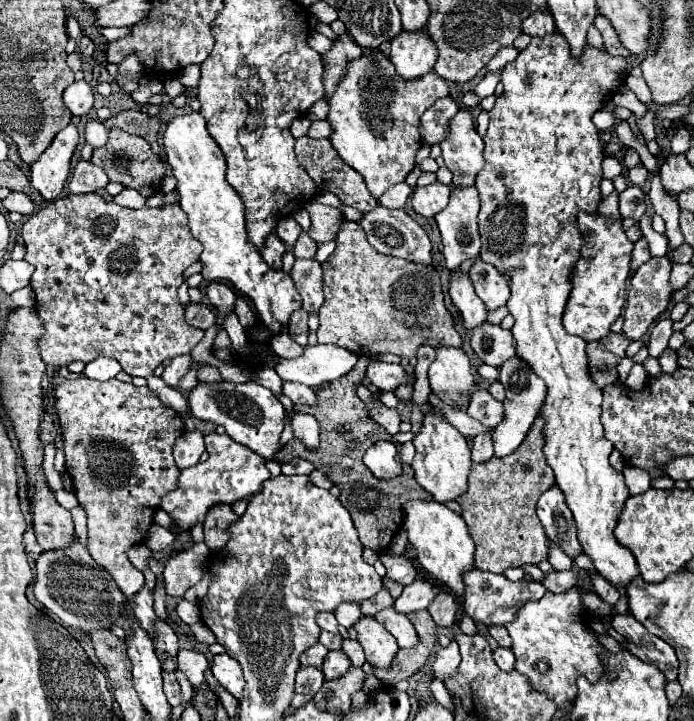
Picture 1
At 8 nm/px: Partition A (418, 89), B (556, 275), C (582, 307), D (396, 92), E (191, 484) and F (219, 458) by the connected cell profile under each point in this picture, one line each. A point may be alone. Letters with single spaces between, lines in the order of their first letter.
A D
B
C
E F

